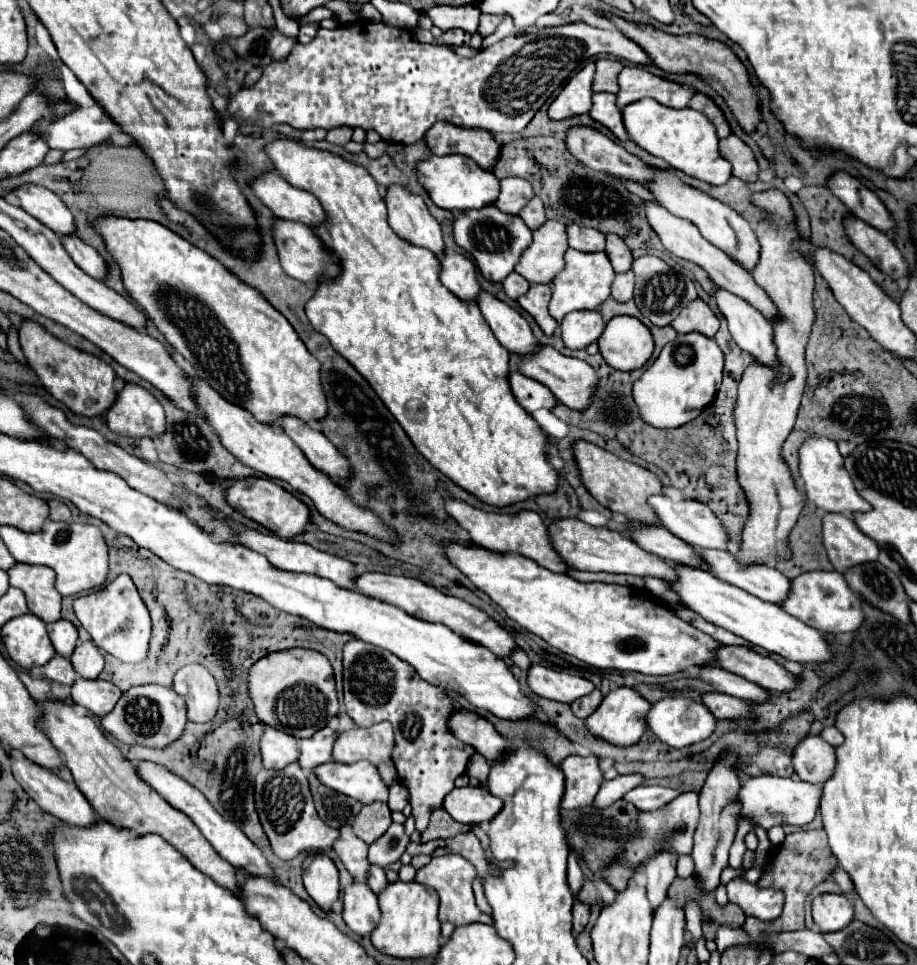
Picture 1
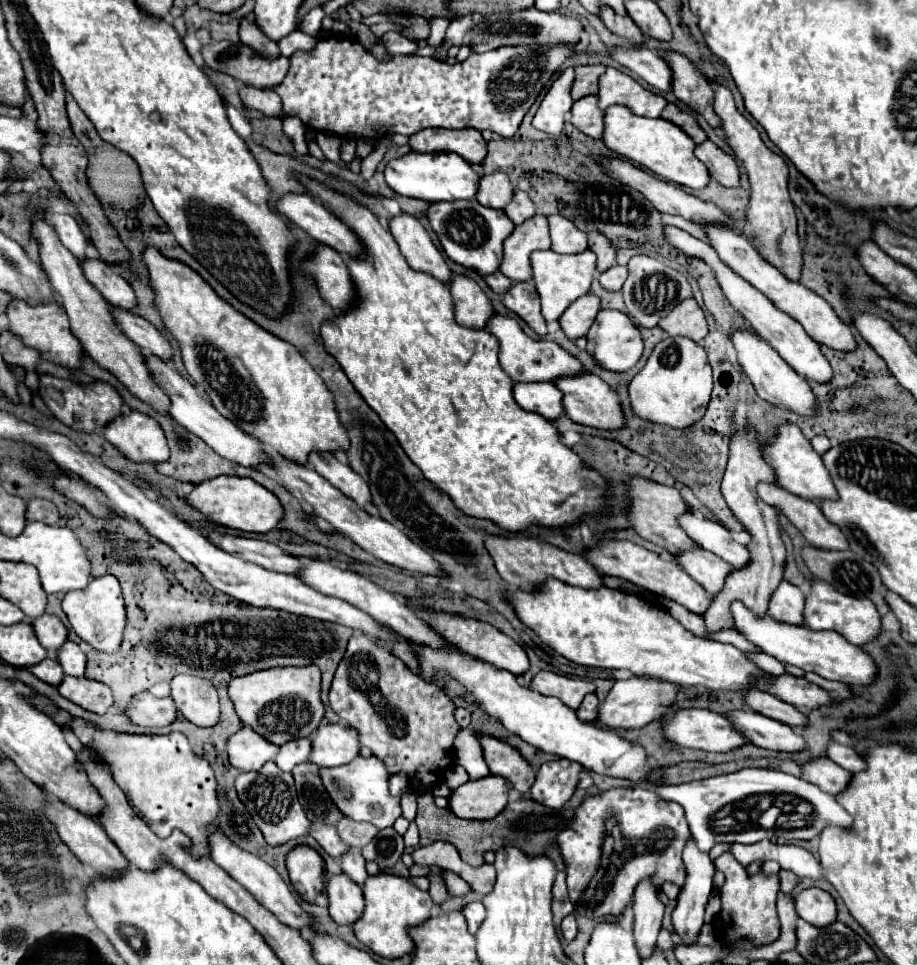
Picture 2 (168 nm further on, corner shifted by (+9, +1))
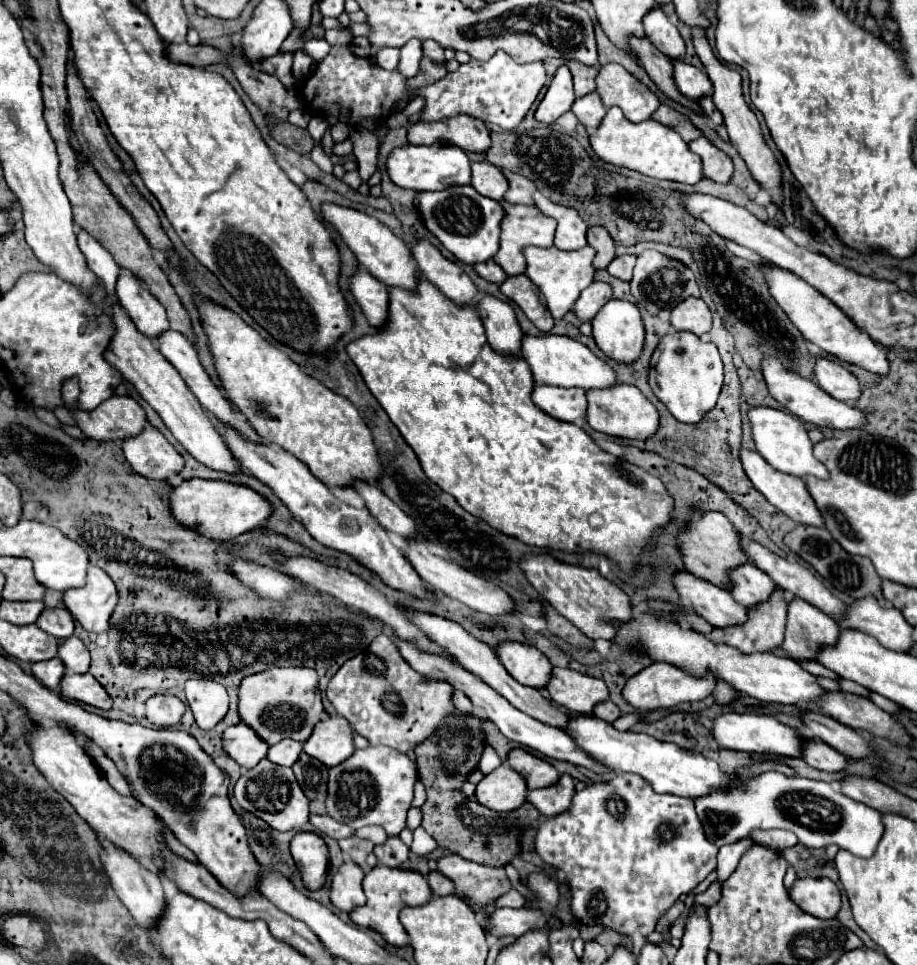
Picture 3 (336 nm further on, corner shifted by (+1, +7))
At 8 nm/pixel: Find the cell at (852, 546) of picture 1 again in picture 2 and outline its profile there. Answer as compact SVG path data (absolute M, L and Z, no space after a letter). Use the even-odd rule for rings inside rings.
M758 483L756 489L758 497L766 505L776 507L780 513L784 513L810 545L822 549L846 549L846 537L822 515L820 507L814 501L790 495L788 491L782 491L782 487L774 487L774 483Z

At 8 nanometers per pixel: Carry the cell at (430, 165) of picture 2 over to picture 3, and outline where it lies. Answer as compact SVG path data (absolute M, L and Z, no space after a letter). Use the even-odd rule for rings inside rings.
M406 145L388 155L388 175L404 189L414 191L444 191L450 187L470 185L470 159L466 151L454 145Z

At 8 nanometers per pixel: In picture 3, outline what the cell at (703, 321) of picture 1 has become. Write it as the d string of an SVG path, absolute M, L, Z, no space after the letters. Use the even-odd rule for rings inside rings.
M688 297L686 301L678 303L670 313L670 323L674 319L676 331L690 331L698 337L712 329L712 313L702 299Z

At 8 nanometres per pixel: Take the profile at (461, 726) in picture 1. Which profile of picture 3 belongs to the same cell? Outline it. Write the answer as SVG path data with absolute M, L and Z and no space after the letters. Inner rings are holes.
M512 749L506 757L506 763L526 779L528 789L552 785L560 777L560 773L546 759L540 759L524 749Z

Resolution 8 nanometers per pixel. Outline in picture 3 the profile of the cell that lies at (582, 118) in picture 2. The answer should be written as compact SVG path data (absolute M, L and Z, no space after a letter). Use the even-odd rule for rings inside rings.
M588 93L588 95L584 95L584 97L580 97L580 99L574 101L572 113L578 117L578 121L580 121L586 129L594 131L594 129L602 123L602 119L604 119L606 107L604 107L604 103L600 101L598 93Z

